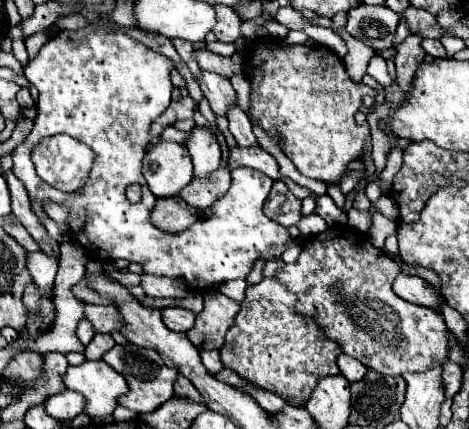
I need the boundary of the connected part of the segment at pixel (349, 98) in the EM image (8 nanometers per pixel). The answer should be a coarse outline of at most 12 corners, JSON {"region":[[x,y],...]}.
{"region":[[254,38],[250,120],[338,184],[376,90],[326,46]]}

